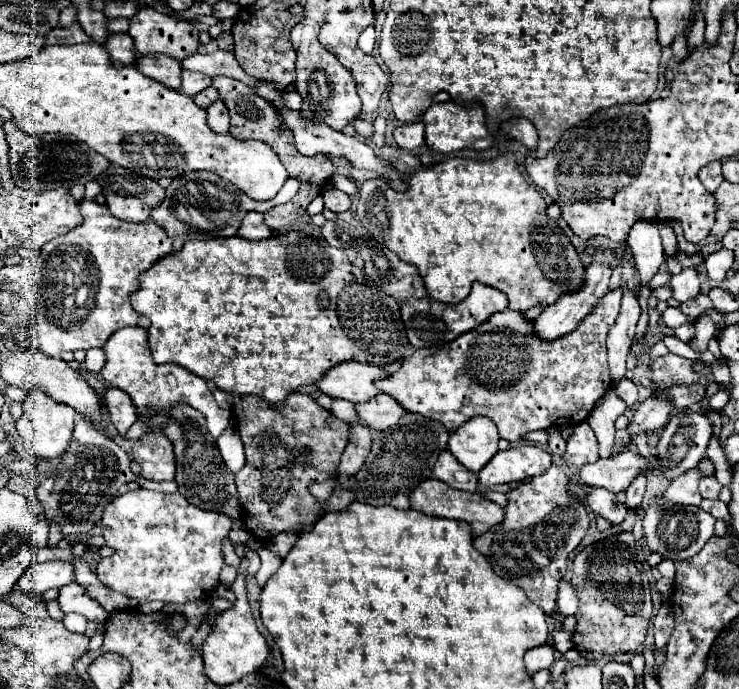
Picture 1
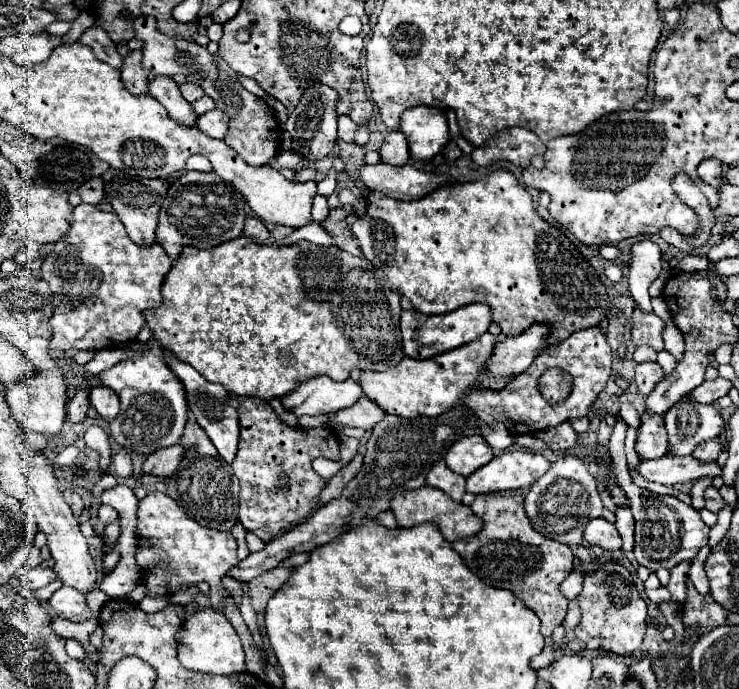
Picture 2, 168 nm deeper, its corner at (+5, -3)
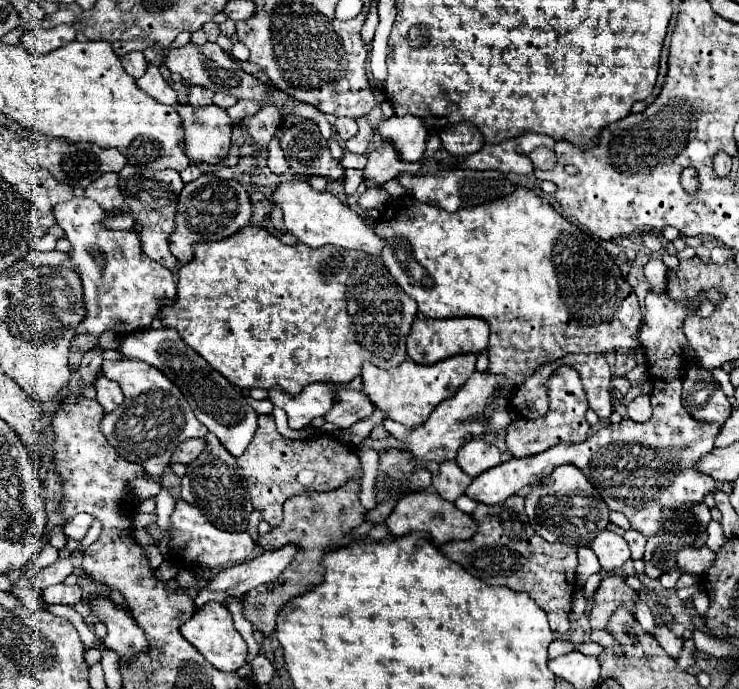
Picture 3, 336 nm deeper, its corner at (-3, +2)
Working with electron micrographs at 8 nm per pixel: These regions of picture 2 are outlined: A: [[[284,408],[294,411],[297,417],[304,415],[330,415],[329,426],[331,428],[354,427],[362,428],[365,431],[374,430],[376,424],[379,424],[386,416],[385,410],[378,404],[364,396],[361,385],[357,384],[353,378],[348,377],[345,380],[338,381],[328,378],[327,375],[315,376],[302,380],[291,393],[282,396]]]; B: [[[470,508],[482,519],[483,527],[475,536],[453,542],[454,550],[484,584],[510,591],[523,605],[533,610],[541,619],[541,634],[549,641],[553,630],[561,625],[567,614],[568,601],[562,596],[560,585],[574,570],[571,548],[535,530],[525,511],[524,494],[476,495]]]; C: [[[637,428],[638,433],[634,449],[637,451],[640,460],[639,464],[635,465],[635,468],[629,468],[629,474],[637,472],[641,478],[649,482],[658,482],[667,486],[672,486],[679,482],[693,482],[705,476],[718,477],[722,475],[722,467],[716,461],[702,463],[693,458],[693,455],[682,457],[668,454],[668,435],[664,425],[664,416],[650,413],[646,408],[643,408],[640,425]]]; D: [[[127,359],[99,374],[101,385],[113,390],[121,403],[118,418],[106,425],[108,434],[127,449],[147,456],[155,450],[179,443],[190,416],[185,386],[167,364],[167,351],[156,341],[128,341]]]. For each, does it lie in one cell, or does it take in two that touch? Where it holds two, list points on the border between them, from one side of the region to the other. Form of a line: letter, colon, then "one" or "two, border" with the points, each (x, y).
A: two, border (364, 396), (360, 397), (352, 405), (342, 407), (330, 415)
B: one
C: two, border (667, 454), (654, 458), (640, 459)
D: one

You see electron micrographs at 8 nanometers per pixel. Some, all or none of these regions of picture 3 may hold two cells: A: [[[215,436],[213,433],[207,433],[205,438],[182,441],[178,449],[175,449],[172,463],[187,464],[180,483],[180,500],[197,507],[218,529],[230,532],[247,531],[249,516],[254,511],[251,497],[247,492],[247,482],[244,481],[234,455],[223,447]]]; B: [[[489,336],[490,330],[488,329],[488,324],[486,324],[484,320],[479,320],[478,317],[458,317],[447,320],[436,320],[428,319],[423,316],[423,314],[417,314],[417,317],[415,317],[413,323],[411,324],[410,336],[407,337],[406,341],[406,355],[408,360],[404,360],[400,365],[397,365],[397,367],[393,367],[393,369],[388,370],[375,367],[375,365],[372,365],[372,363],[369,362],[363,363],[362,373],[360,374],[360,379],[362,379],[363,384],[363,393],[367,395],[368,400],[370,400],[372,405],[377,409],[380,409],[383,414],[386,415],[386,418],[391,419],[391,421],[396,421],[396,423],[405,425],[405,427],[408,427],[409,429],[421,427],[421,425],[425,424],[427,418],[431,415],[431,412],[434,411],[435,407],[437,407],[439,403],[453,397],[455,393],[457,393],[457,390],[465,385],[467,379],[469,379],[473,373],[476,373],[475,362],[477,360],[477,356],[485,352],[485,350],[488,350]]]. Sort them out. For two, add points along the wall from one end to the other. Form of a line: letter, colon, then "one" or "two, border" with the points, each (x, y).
A: two, border (204, 438), (205, 447), (196, 458), (187, 464)
B: two, border (476, 356), (471, 354), (455, 355), (432, 364), (418, 364), (410, 359), (408, 360)

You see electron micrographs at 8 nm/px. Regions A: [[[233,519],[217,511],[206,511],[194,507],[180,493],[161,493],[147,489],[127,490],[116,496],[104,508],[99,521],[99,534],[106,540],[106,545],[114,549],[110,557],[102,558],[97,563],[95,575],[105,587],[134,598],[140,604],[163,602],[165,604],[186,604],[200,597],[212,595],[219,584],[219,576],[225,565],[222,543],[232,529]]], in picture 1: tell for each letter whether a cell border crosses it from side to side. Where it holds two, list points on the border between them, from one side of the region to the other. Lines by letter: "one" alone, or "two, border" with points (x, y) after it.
A: one

